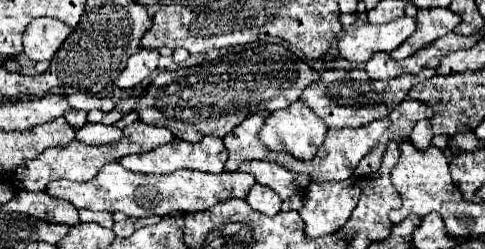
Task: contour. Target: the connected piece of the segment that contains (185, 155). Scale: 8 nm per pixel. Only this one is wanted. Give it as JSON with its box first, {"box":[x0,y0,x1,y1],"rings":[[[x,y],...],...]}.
{"box":[121,136,227,174],"rings":[[[205,136],[201,142],[191,144],[185,140],[175,138],[175,142],[169,142],[165,146],[159,146],[151,152],[143,152],[143,154],[133,154],[127,158],[121,158],[121,166],[131,170],[131,172],[145,172],[145,174],[167,174],[167,172],[175,172],[179,168],[191,168],[191,170],[201,170],[201,172],[211,172],[211,174],[219,174],[225,170],[225,160],[227,160],[227,150],[223,146],[223,140],[217,136]]]}

